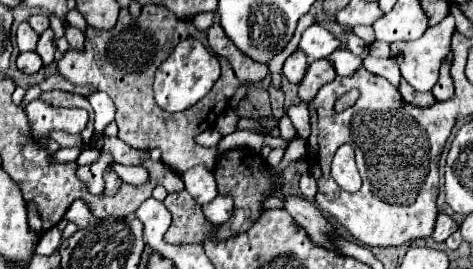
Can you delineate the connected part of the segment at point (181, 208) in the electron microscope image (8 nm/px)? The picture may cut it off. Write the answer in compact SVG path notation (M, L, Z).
M186 190L168 194L164 206L172 212L172 226L168 228L164 240L170 244L190 244L204 242L204 236L212 232L214 224L204 220L200 206L188 196Z

